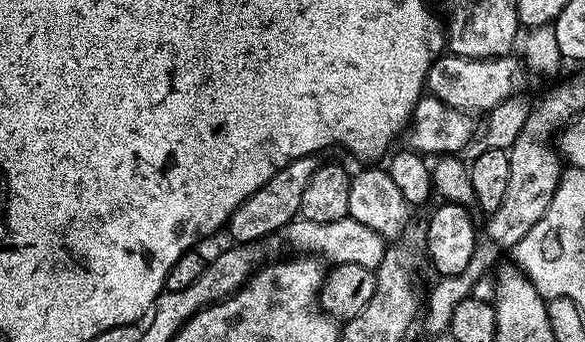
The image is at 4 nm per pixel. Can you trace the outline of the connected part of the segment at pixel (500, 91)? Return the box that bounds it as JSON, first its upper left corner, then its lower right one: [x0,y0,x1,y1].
[425,53,527,113]

